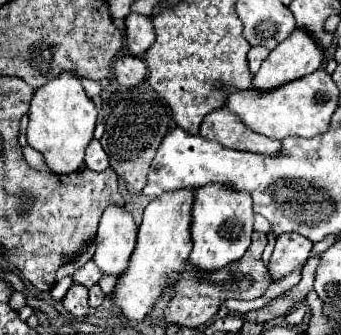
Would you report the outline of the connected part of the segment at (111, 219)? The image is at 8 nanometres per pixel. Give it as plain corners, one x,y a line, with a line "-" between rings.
111,206
105,210
99,222
95,254
91,256
91,260
103,274
119,278
129,266
135,242
137,226
133,222
133,216
121,206

